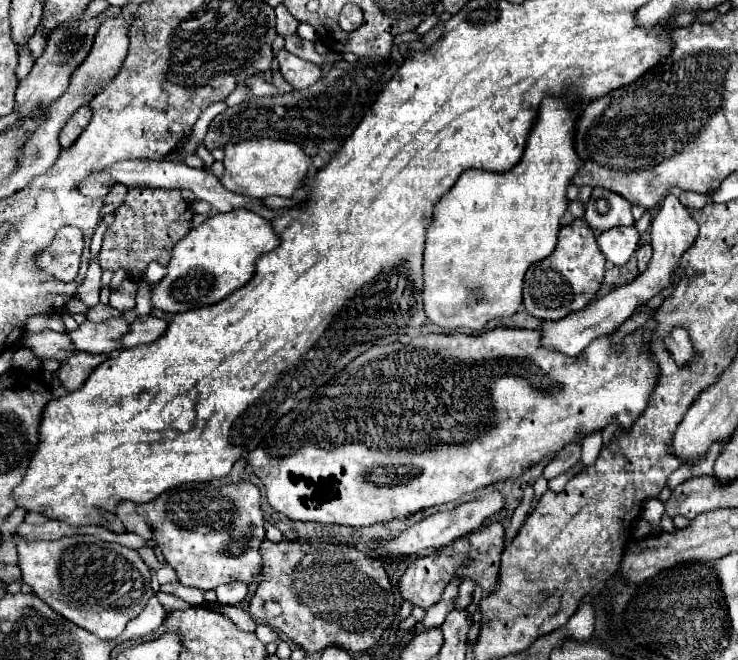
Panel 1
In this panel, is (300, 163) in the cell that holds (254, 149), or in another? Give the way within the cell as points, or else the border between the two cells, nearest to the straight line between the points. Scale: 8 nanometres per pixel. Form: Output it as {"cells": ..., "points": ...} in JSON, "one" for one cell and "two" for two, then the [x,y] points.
{"cells":"one","points":[[278,150]]}

